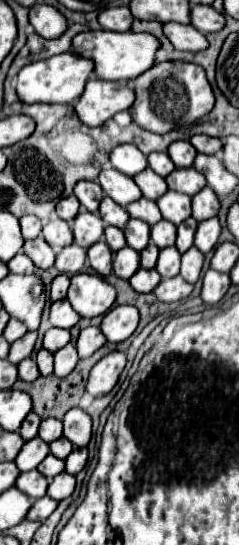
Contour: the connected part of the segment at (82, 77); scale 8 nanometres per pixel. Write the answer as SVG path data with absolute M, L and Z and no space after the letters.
M61 53L37 63L25 65L17 75L17 93L25 103L75 103L93 73L93 61L77 53Z

